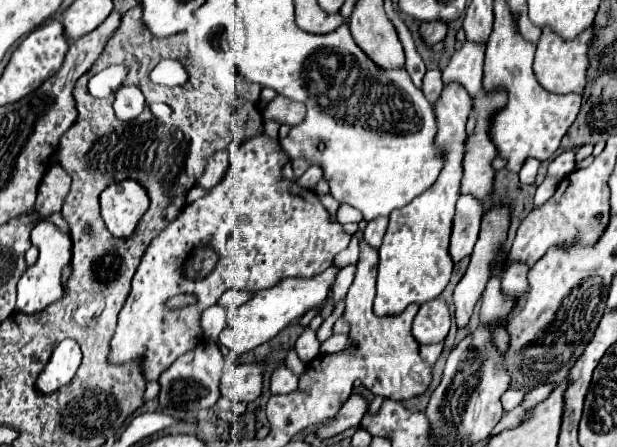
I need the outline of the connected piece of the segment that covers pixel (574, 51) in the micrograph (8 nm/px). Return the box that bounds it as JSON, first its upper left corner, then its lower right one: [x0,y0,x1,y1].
[534,29,592,93]

